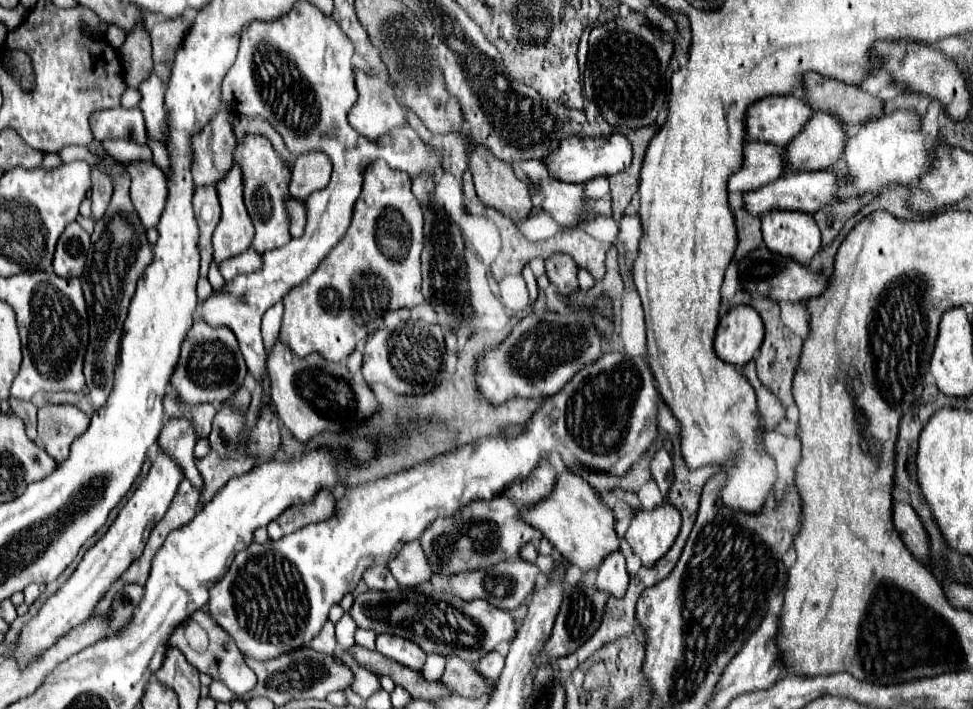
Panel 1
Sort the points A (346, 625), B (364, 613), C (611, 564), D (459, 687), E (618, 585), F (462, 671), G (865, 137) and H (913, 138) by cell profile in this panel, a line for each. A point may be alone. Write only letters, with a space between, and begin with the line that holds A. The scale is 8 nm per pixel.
A
B
C E
D F
G H

